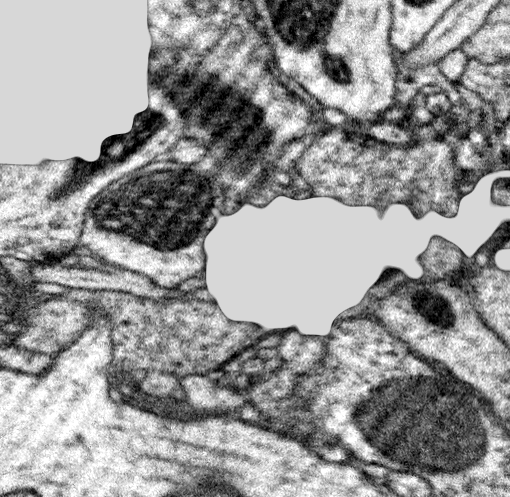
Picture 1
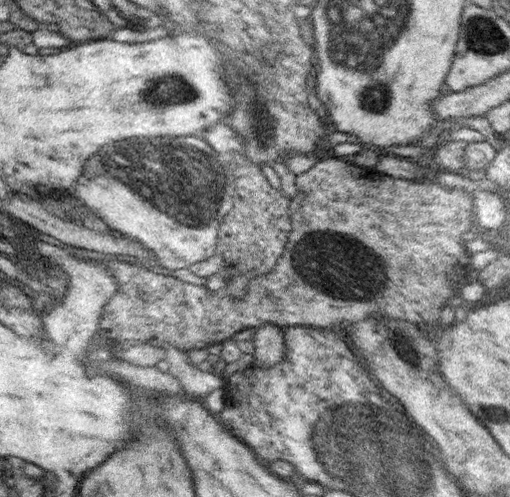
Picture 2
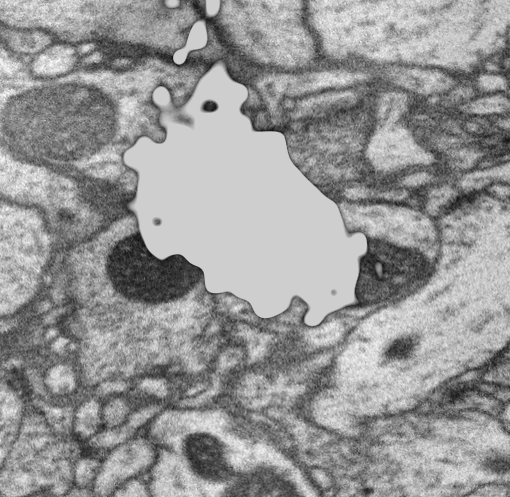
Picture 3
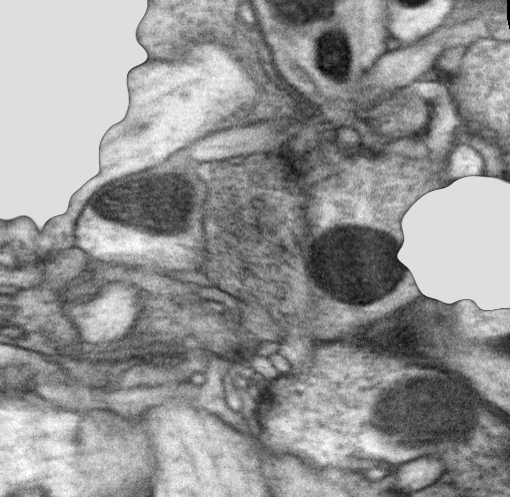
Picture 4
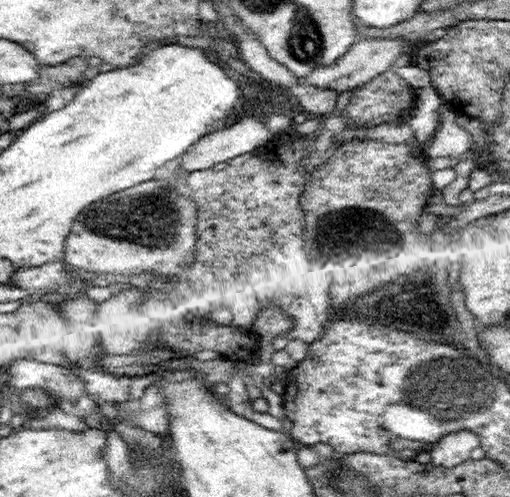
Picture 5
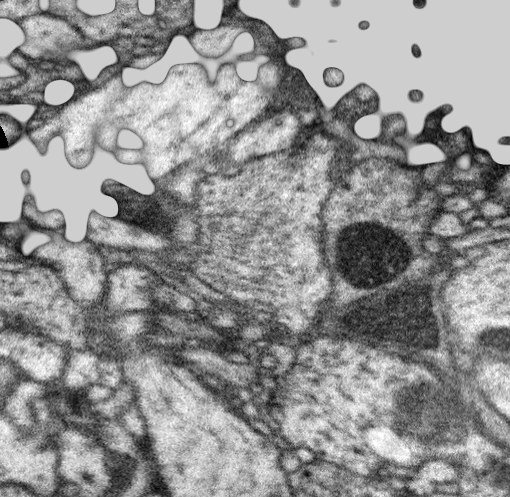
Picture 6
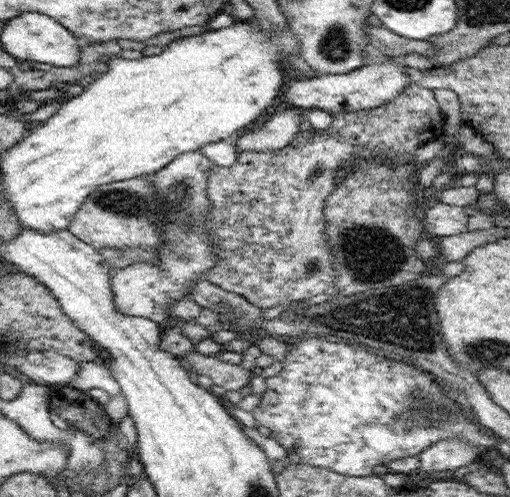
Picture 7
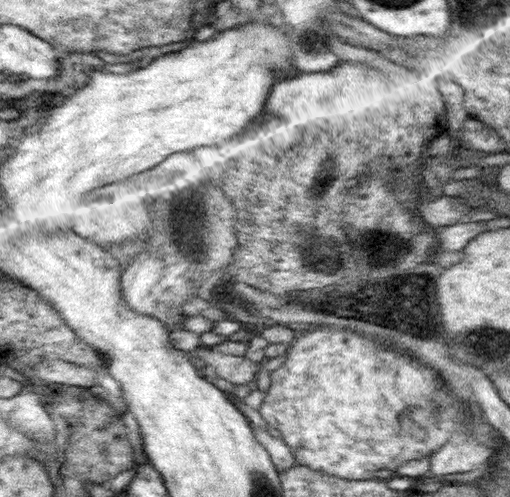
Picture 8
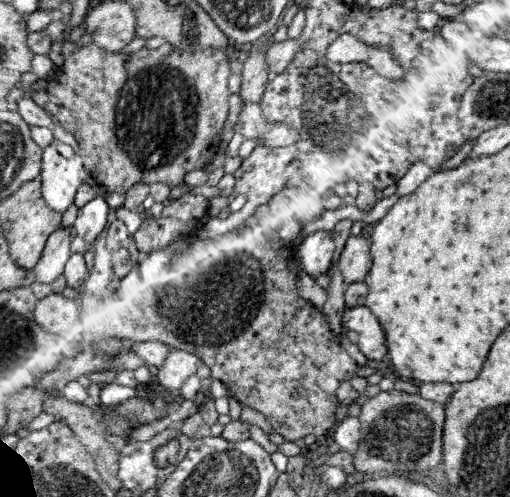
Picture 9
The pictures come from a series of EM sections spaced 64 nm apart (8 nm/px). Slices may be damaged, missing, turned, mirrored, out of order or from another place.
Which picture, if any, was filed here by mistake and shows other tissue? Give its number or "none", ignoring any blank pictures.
9

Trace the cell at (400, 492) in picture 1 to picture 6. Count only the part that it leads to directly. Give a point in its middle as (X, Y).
(434, 472)

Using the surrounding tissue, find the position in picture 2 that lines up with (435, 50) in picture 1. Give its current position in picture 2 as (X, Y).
(488, 97)

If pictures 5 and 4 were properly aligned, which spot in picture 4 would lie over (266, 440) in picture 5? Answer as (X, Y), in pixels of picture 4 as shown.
(232, 440)

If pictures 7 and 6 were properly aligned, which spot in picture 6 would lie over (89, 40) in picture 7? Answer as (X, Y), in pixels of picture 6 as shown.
(103, 39)

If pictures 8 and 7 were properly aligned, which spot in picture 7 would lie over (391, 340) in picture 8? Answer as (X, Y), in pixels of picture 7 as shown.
(385, 352)

